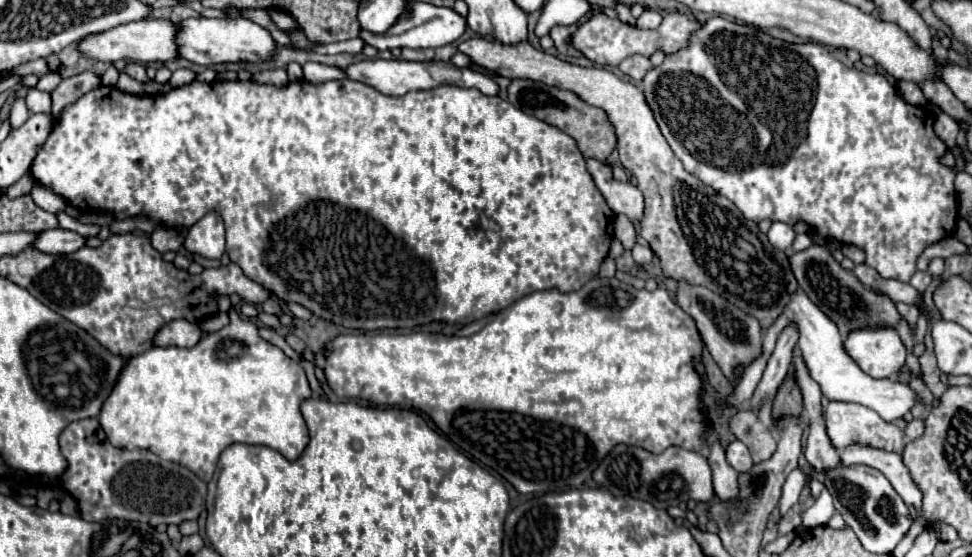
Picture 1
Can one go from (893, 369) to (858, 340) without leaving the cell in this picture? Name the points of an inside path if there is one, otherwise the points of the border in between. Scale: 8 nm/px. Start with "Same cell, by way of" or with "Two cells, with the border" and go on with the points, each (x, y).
Same cell, by way of (872, 357)

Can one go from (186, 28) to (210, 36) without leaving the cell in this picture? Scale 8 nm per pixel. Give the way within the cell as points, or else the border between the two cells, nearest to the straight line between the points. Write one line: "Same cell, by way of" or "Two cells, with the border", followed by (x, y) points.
Same cell, by way of (196, 41)

